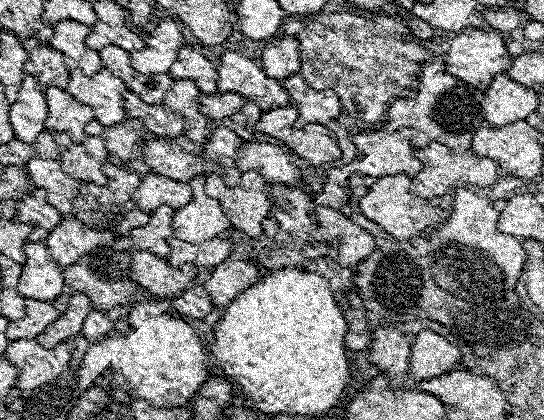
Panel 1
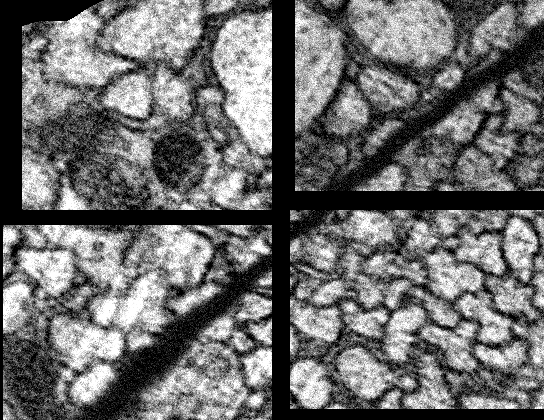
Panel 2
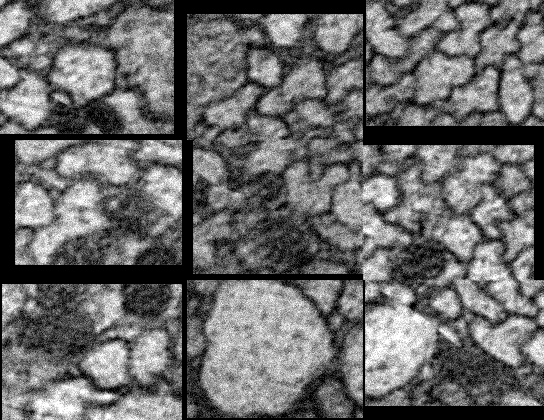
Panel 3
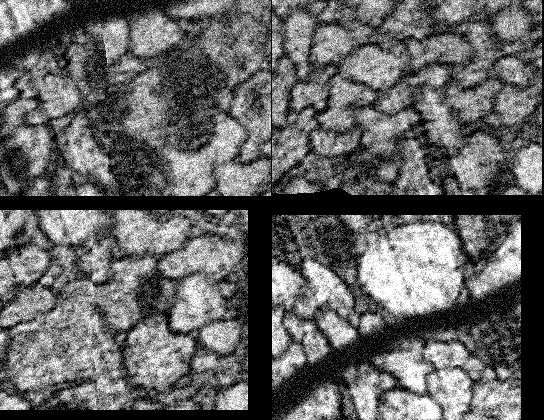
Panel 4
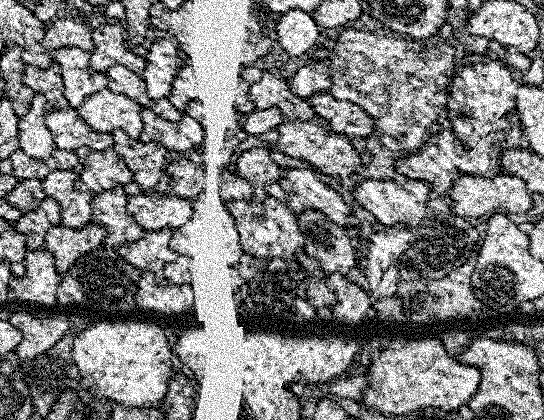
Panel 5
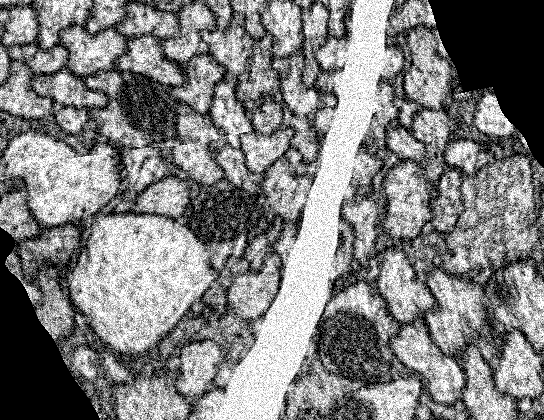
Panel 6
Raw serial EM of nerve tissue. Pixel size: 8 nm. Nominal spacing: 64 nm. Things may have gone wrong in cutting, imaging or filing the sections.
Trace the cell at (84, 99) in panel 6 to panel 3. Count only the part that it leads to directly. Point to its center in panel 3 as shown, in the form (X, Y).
(472, 297)

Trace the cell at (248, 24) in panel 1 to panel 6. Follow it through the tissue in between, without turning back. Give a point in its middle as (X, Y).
(497, 116)

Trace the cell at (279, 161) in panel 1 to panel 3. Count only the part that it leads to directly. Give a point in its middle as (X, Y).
(274, 153)

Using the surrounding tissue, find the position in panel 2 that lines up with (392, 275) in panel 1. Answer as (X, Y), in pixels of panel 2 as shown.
(187, 167)

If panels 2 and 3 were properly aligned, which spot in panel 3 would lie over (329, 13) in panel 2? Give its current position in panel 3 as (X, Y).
(326, 377)

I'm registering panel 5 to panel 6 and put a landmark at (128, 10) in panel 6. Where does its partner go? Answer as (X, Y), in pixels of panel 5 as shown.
(22, 230)

